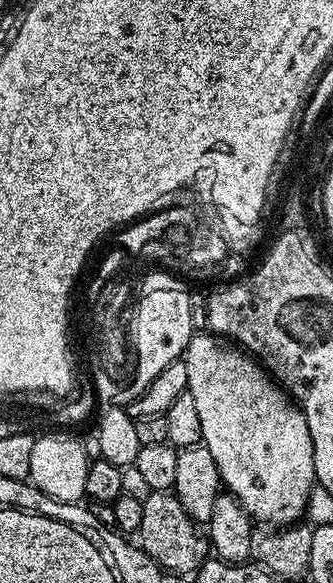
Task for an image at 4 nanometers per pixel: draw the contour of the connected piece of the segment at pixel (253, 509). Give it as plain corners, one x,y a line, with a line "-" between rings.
211,333
193,334
182,361
186,365
187,391
194,397
198,418
202,421
202,446
210,449
227,494
233,495
257,524
295,524
305,514
316,483
310,429
299,406
253,356

